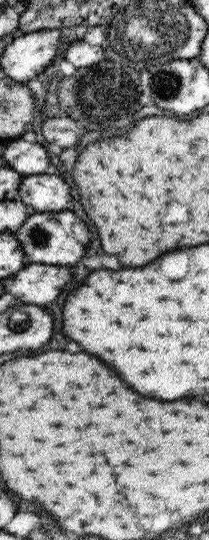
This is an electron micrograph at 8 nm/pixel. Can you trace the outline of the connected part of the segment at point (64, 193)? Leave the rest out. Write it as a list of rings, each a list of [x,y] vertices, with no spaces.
[[[50,172],[46,175],[26,176],[21,183],[21,200],[32,212],[60,212],[72,209],[70,187],[62,177]]]

